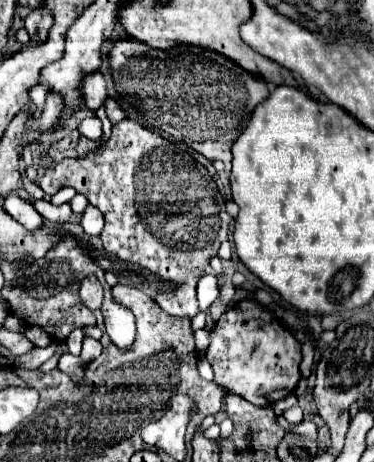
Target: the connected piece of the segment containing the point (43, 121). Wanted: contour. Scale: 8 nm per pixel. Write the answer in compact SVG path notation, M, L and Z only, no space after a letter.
M51 93L51 95L47 97L47 105L45 105L43 113L29 123L31 129L47 131L47 129L57 121L57 117L59 117L59 113L61 113L61 107L63 107L63 103L59 101L59 97L57 97L55 93Z

